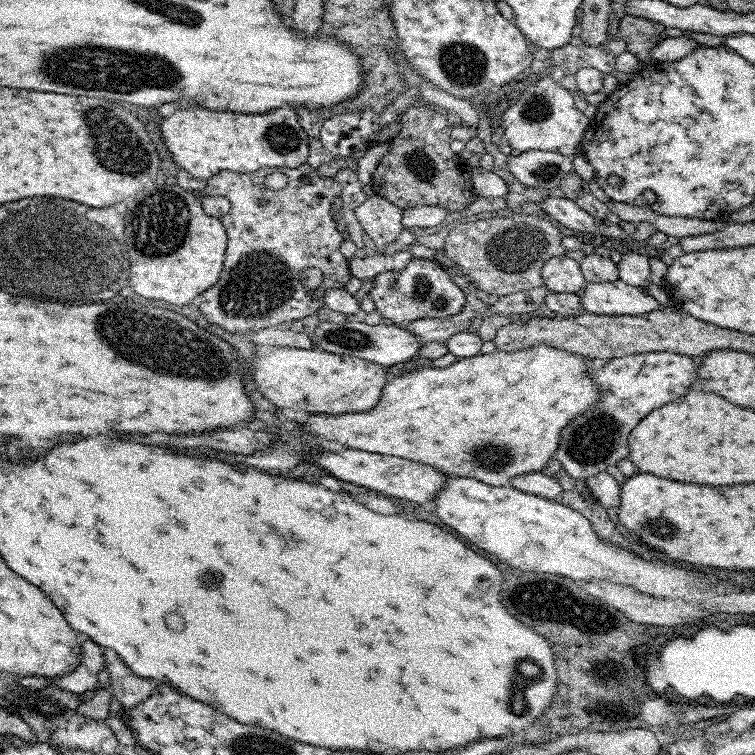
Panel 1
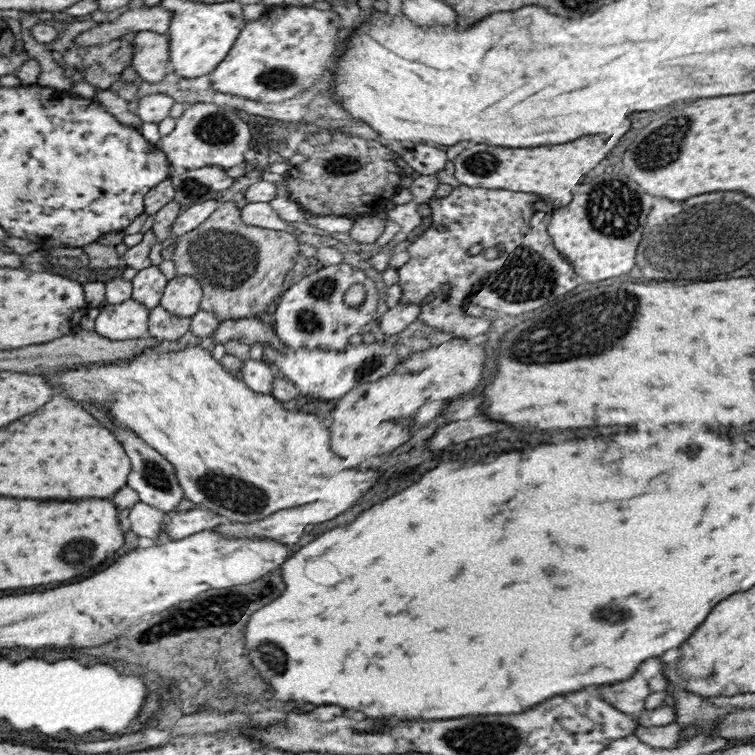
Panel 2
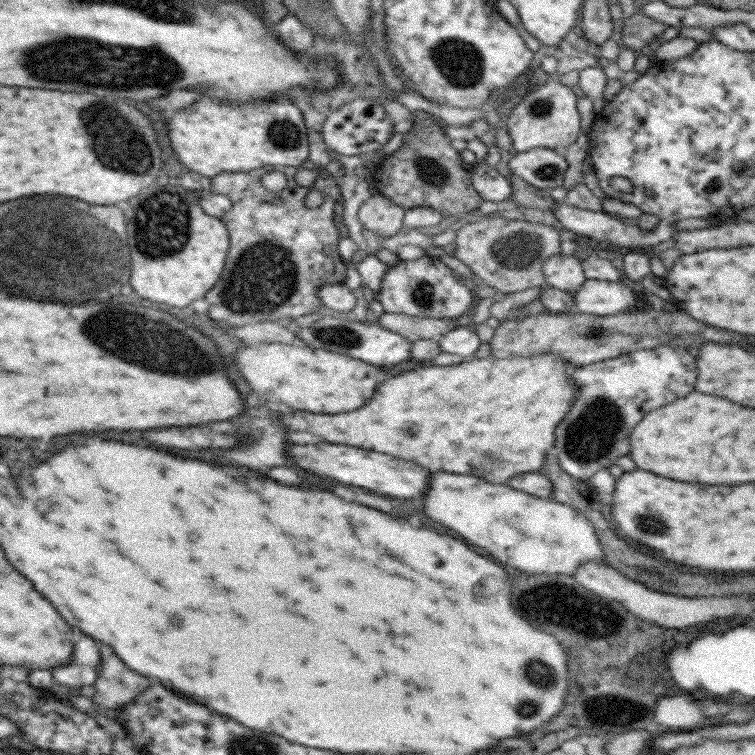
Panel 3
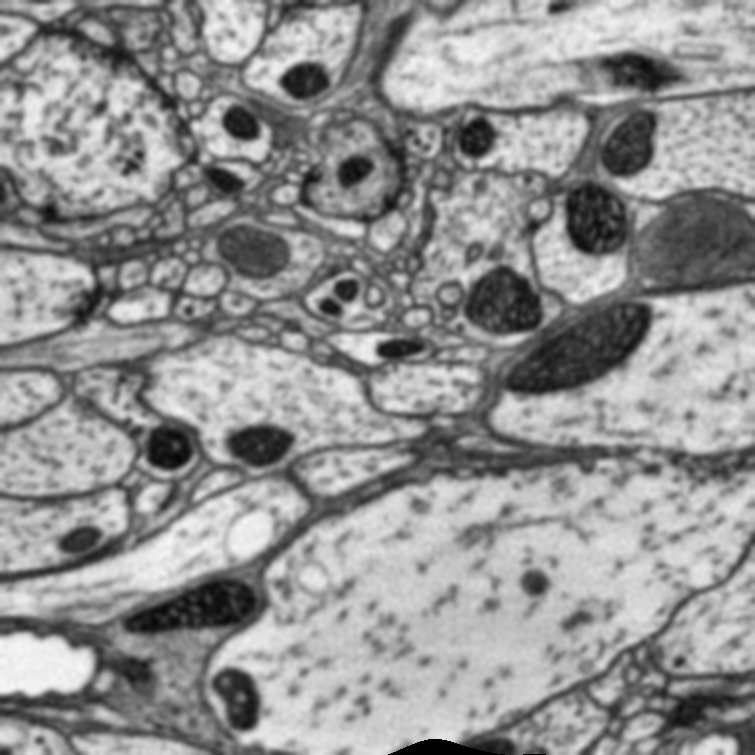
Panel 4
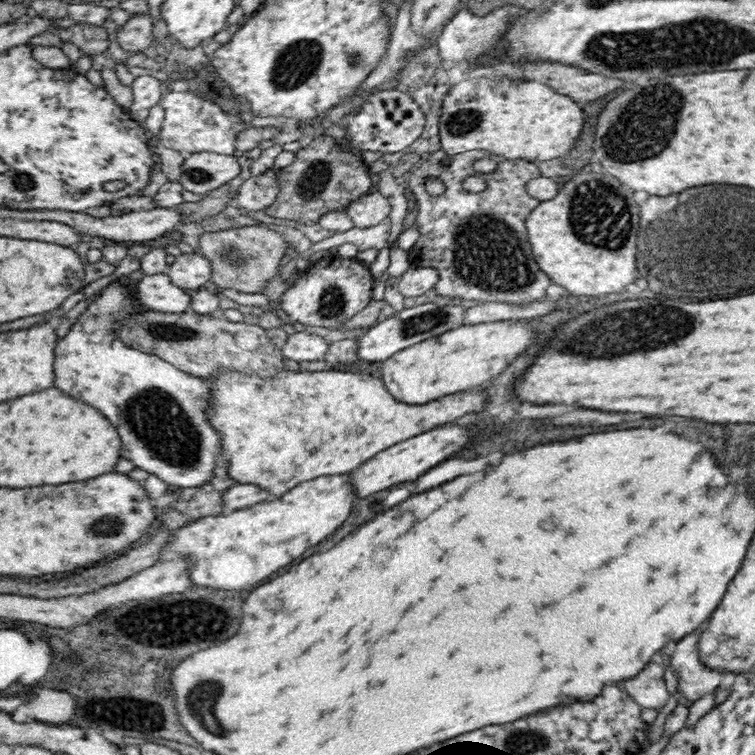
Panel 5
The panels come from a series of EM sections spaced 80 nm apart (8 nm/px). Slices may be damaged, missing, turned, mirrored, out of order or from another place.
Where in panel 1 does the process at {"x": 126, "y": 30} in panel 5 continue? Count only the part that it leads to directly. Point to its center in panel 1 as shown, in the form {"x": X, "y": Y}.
{"x": 592, "y": 27}

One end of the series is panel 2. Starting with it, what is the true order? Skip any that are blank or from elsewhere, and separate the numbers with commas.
2, 4, 1, 3, 5

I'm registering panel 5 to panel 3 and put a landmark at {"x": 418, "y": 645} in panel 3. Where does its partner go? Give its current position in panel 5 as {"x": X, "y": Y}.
{"x": 343, "y": 657}

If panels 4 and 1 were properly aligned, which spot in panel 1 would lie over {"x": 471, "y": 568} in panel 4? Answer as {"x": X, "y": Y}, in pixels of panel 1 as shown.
{"x": 277, "y": 565}

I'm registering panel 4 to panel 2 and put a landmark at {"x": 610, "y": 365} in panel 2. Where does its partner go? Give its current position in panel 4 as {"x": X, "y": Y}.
{"x": 594, "y": 390}

